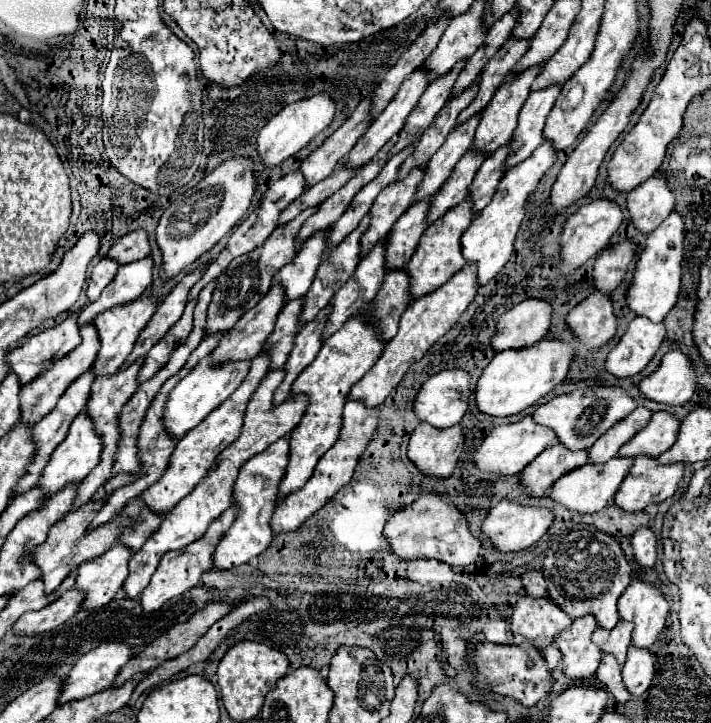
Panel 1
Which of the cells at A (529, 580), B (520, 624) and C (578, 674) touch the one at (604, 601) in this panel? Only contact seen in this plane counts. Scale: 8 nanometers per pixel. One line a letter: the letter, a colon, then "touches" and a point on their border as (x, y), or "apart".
A: touches (546, 583)
B: touches (560, 607)
C: touches (588, 614)

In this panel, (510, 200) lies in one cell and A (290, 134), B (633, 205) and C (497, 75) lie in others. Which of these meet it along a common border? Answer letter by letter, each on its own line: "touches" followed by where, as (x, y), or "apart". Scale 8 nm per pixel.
A: apart
B: apart
C: apart

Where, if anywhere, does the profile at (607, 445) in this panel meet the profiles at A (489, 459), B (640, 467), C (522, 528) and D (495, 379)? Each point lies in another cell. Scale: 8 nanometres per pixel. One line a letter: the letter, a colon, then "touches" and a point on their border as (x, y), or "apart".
A: apart
B: apart
C: apart
D: apart

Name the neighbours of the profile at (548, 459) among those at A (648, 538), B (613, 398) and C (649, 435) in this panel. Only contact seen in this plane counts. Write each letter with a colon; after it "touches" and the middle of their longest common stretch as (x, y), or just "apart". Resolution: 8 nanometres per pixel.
A: apart
B: touches (569, 449)
C: apart

